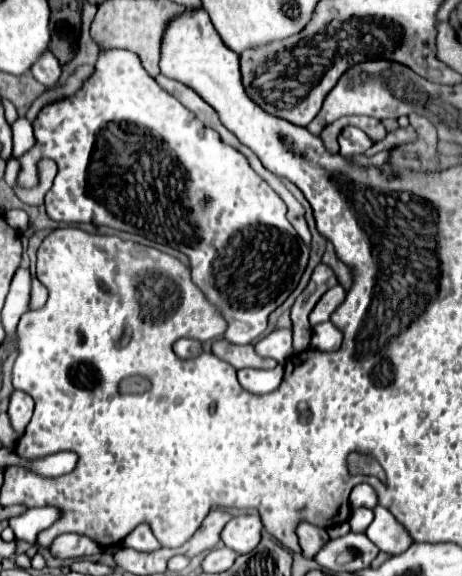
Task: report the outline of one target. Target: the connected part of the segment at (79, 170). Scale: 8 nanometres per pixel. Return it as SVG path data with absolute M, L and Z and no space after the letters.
M99 48L99 58L95 62L95 72L83 82L83 86L73 94L67 96L63 100L51 102L47 106L43 106L33 122L33 130L35 130L35 146L25 152L19 162L21 162L21 170L37 170L35 164L41 158L51 158L57 164L57 178L53 182L53 188L47 192L45 196L45 208L47 208L47 216L51 220L57 222L93 222L97 226L109 226L115 230L123 230L123 232L131 232L131 234L141 234L149 240L155 240L159 244L169 244L171 248L183 252L185 256L189 256L191 262L191 278L197 284L197 288L205 294L205 298L211 300L213 306L219 308L219 312L223 314L225 322L227 322L227 330L225 330L225 338L231 344L251 344L255 342L263 330L267 328L267 316L285 302L285 298L295 290L295 286L299 284L299 278L307 266L309 260L309 248L303 244L303 240L297 236L297 232L293 230L293 226L289 224L289 220L285 218L287 206L285 202L275 194L275 190L249 166L247 158L221 142L219 134L213 128L203 126L203 122L199 122L193 112L189 112L177 98L173 98L169 92L165 92L141 66L139 58L129 52L129 50L119 50L119 48Z

